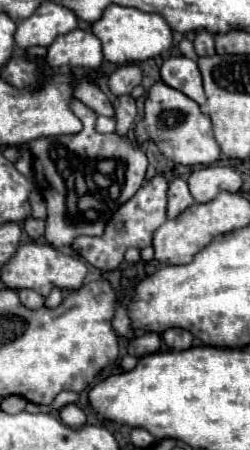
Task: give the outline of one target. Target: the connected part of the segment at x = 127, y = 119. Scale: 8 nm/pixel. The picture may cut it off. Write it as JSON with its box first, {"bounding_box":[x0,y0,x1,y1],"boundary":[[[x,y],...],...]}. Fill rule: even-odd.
{"bounding_box":[115,96,135,136],"boundary":[[[117,96],[115,102],[115,112],[117,112],[117,130],[121,136],[127,136],[127,132],[131,130],[133,122],[135,122],[135,98],[133,96]]]}

